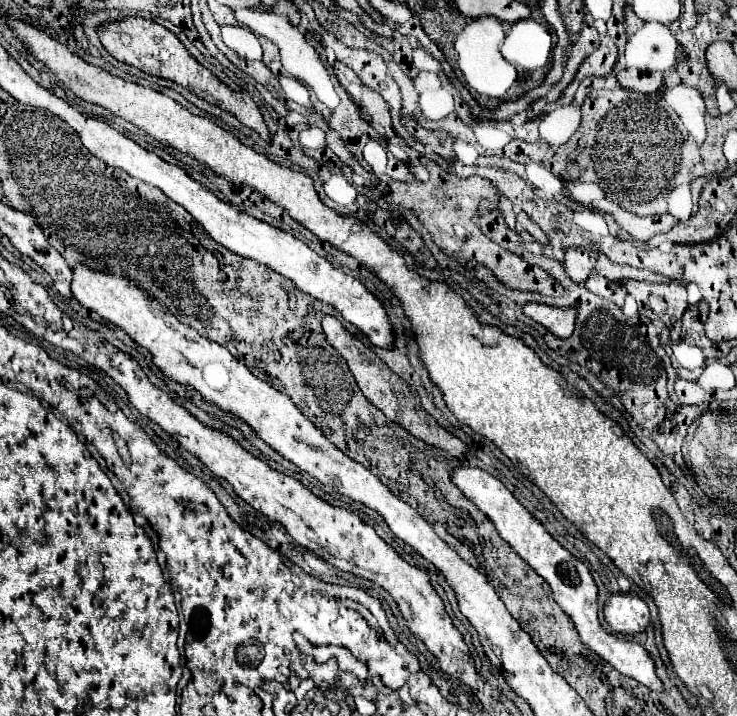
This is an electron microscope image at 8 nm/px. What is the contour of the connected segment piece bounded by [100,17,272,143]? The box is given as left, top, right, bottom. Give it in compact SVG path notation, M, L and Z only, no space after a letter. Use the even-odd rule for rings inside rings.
M128 17L128 19L116 21L116 23L104 23L100 29L100 41L114 59L118 59L126 65L132 65L144 73L164 77L164 79L170 79L170 81L182 85L184 89L202 97L204 101L220 107L222 111L232 113L242 125L254 129L264 141L268 141L268 143L272 141L272 135L258 111L258 105L252 101L252 97L236 93L230 87L226 87L216 75L212 75L206 67L202 67L188 53L188 49L178 41L178 37L172 31L168 31L166 27L162 27L154 21L146 21L142 17Z

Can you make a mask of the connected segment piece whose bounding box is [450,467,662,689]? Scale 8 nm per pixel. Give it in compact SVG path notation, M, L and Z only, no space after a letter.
M454 467L450 471L450 477L454 485L462 491L464 497L468 497L496 527L498 535L550 585L554 601L560 605L560 609L572 619L576 625L576 631L584 645L588 645L596 655L600 655L604 661L608 661L616 671L622 675L628 675L648 689L662 689L660 679L656 677L656 667L648 651L626 639L618 639L614 635L608 635L600 621L598 621L598 589L596 583L588 571L588 567L576 559L572 553L568 553L556 539L550 537L550 533L520 505L520 501L504 487L502 481L488 475L486 471L478 467Z

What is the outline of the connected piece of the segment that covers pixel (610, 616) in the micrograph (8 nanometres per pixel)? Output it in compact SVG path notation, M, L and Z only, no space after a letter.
M614 593L604 603L604 619L612 631L634 635L648 627L650 613L636 593Z

